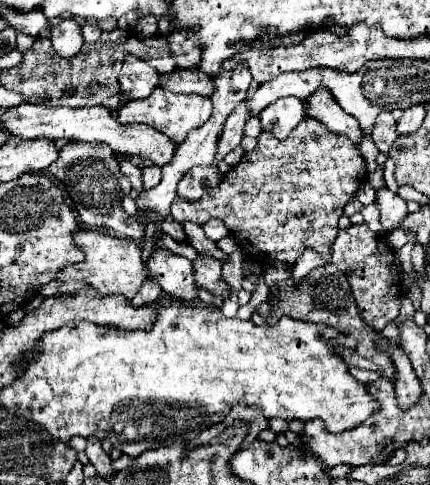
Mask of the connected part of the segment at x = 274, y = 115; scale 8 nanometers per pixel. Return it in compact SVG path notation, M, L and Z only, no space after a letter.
M279 98L267 110L261 110L261 130L271 136L285 140L289 132L305 118L305 102L299 98Z

